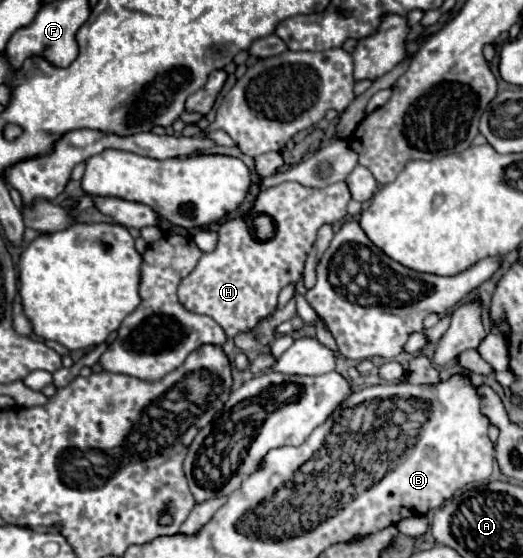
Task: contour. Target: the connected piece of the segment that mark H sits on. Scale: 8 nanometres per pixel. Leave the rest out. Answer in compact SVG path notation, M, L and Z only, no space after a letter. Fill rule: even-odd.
M344 181L318 191L302 187L300 183L280 183L262 189L250 213L228 219L218 229L218 247L212 253L204 253L196 269L182 279L178 285L180 303L192 313L212 317L228 337L252 329L276 309L276 299L282 287L300 279L320 225L332 225L344 219L350 199L352 195ZM252 215L268 215L274 221L272 239L260 241L254 237L250 225Z

